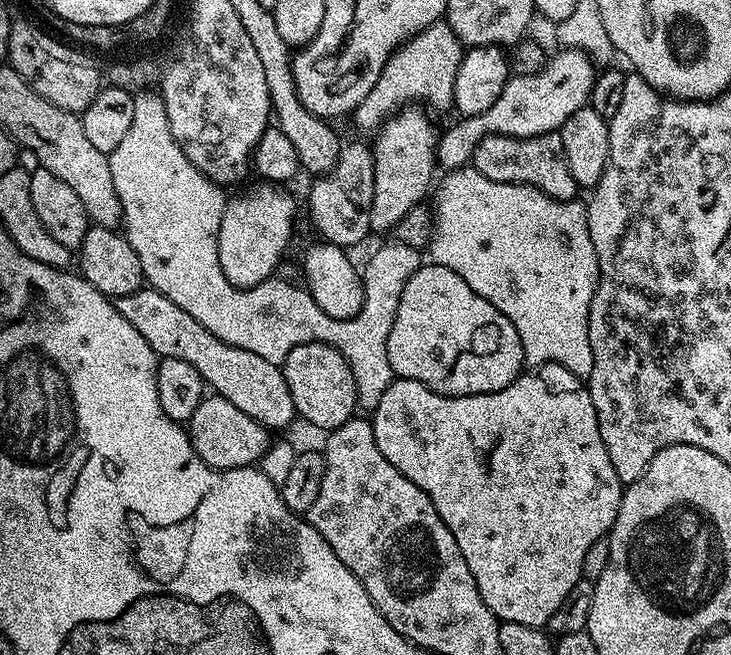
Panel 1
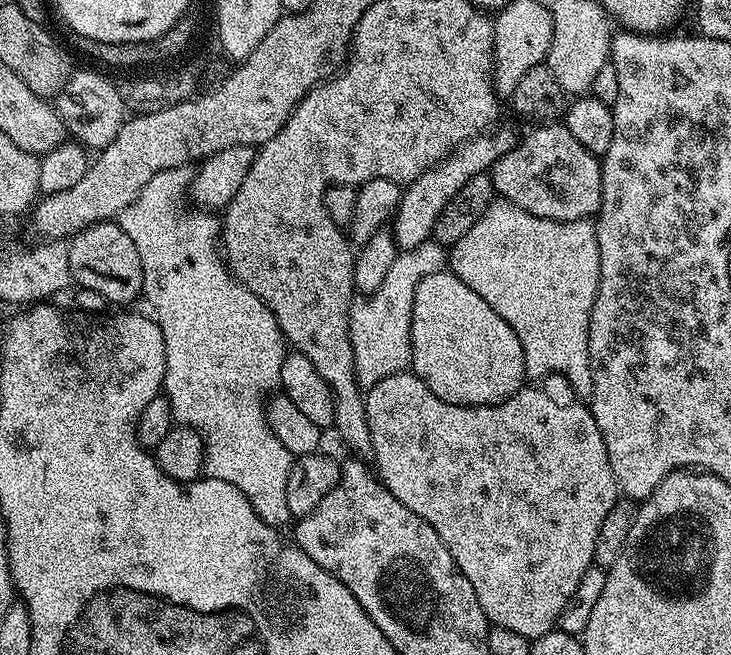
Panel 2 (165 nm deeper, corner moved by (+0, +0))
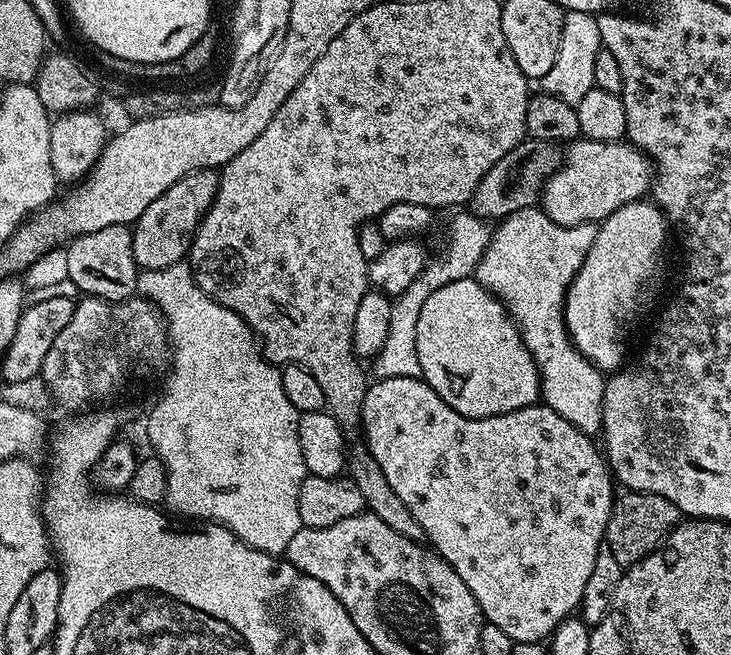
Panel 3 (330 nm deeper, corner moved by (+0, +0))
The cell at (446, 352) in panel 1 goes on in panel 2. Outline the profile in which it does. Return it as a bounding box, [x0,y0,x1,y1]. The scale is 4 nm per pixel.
[410,270,526,408]

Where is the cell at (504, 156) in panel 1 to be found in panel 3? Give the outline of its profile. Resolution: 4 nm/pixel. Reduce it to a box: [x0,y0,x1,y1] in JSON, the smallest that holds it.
[542,138,653,226]

